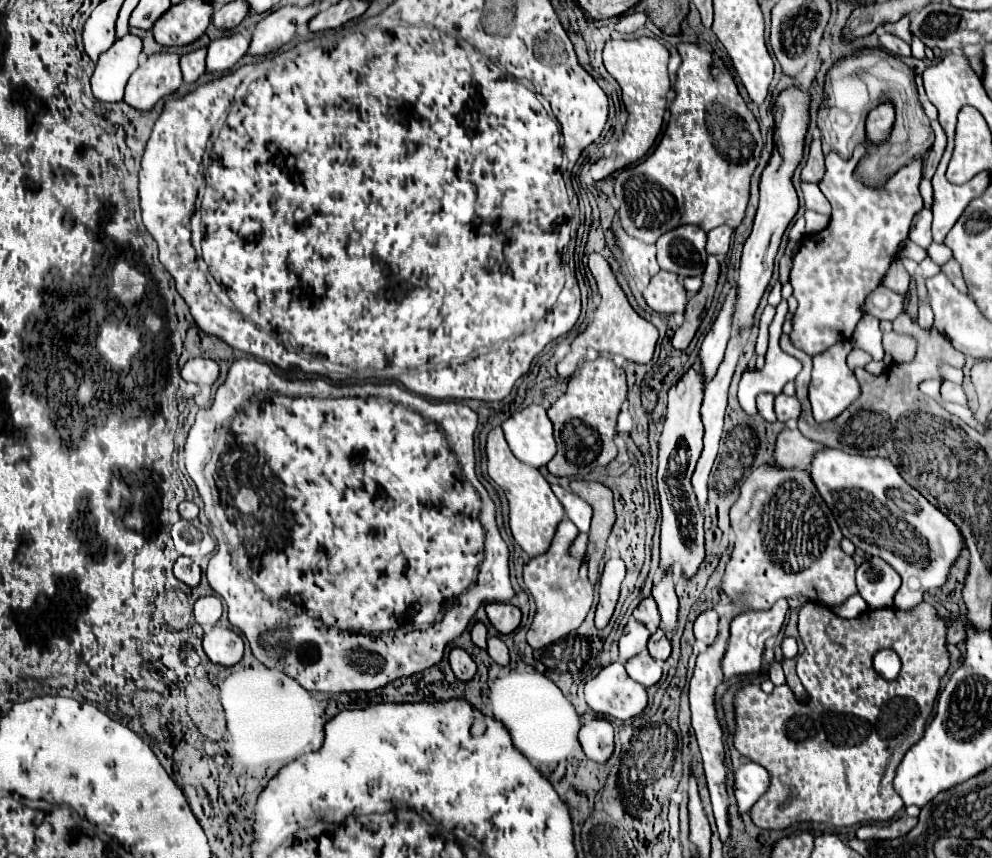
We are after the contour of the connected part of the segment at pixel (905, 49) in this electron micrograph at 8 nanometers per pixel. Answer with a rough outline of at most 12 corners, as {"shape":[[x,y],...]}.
{"shape":[[880,33],[880,47],[896,57],[910,57],[910,45]]}

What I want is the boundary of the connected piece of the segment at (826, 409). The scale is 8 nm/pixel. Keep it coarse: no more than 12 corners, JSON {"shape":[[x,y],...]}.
{"shape":[[850,341],[813,357],[810,404],[832,421],[856,397]]}

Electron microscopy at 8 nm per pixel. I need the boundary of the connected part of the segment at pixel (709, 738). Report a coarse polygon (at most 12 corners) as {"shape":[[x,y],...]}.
{"shape":[[728,619],[698,655],[690,681],[700,745],[722,841],[730,835],[724,735],[714,691],[724,679]]}

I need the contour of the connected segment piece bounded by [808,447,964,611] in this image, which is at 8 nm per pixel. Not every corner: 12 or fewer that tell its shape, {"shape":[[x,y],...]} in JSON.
{"shape":[[826,447],[808,473],[844,537],[902,577],[944,585],[964,547],[888,459]]}

